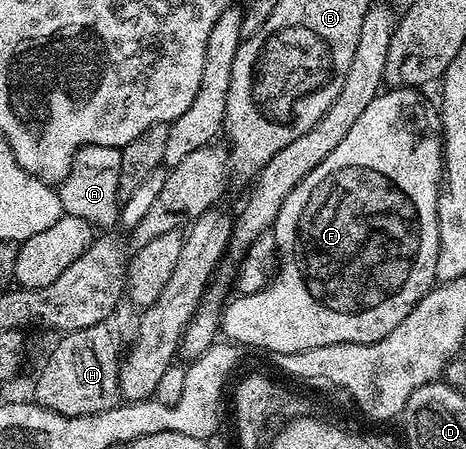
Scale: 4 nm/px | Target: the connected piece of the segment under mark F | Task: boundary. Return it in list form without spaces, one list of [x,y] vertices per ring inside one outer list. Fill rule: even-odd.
[[[389,88],[377,95],[363,116],[355,120],[351,132],[343,136],[343,141],[335,147],[335,152],[323,160],[305,179],[298,184],[283,200],[283,208],[279,208],[279,216],[273,221],[271,232],[277,241],[279,269],[269,285],[254,294],[241,294],[230,301],[221,312],[220,333],[228,341],[242,347],[254,346],[257,350],[270,350],[273,356],[287,352],[303,352],[307,348],[323,348],[327,344],[371,344],[375,340],[383,340],[391,328],[423,300],[427,291],[432,290],[437,282],[435,260],[439,256],[439,220],[437,205],[443,185],[443,135],[441,133],[441,116],[436,105],[433,106],[424,98],[417,88]]]

